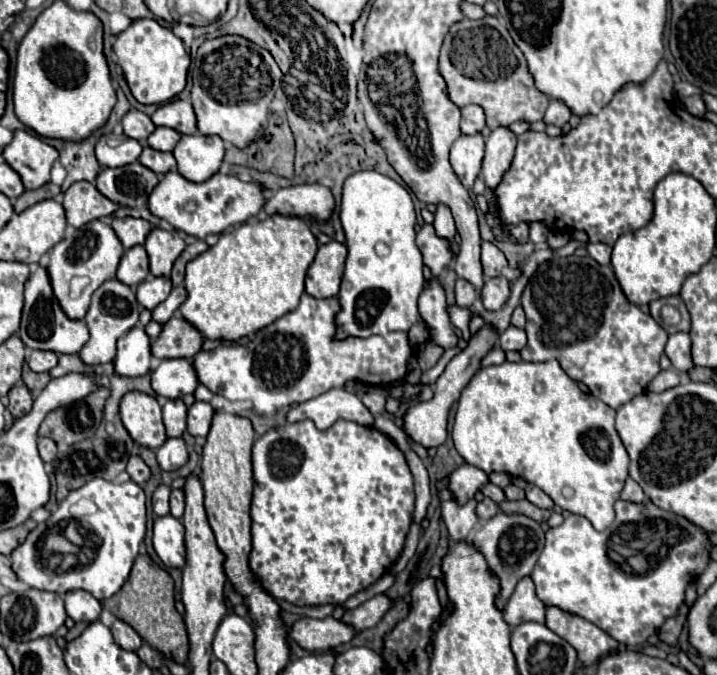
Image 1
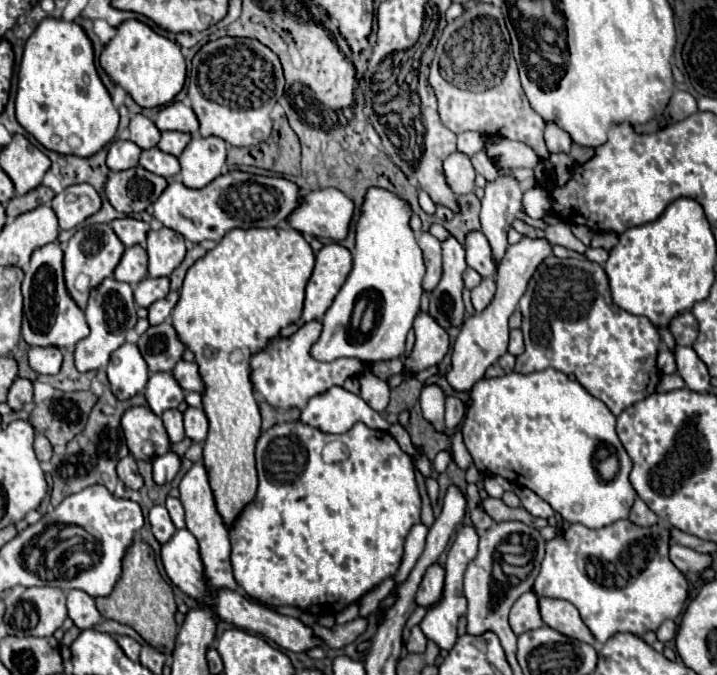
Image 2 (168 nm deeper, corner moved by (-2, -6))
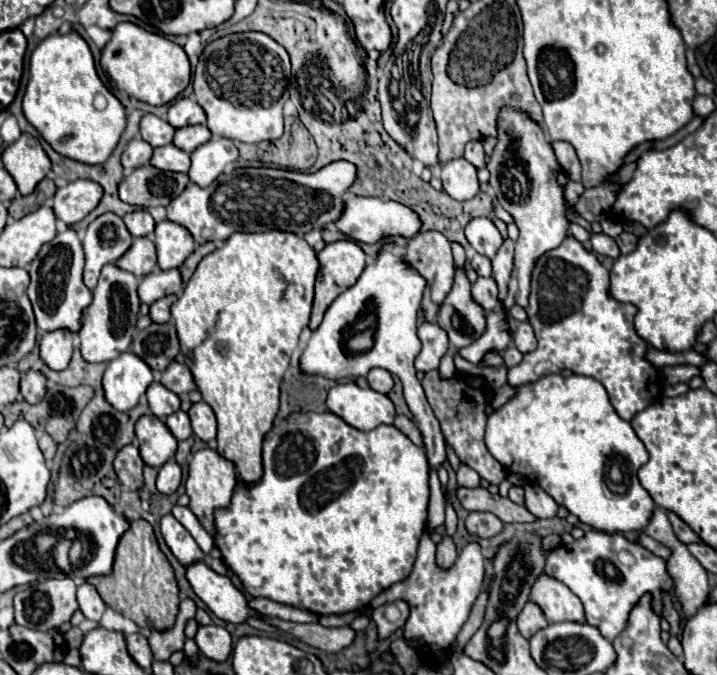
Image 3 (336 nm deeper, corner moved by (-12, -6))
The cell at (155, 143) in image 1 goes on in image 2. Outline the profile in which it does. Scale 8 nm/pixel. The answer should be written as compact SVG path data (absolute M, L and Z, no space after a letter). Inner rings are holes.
M164 131L162 133L162 139L158 143L158 147L164 151L164 153L170 153L174 157L178 157L184 147L188 145L190 141L190 135L188 133L180 133L180 131Z

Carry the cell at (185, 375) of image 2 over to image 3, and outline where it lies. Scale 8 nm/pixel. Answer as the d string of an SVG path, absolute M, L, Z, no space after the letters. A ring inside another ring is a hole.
M174 361L162 373L160 383L164 383L164 387L172 389L176 395L182 395L182 393L188 393L188 391L196 389L194 379L192 379L188 367L186 365L180 365L180 363L174 363Z

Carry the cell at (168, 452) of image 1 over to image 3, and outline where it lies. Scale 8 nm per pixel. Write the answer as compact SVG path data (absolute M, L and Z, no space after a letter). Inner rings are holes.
M170 459L168 463L164 463L158 469L156 489L160 493L164 493L164 495L172 495L180 487L180 481L182 481L182 469L180 469L180 465L174 459Z

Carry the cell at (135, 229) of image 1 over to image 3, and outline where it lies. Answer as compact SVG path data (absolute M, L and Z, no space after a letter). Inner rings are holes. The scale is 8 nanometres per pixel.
M132 211L128 215L124 215L124 223L128 227L128 231L134 237L142 237L142 235L152 235L154 233L154 219L148 211Z

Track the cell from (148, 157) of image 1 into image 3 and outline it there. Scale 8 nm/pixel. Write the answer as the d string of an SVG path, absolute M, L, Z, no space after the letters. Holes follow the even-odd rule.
M170 143L170 145L154 149L150 165L158 167L162 171L180 171L180 173L186 173L190 169L190 155L186 151L180 151L176 145Z

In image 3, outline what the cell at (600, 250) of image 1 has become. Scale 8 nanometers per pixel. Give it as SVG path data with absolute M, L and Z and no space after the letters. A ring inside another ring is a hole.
M594 233L594 235L590 237L590 245L592 245L592 249L594 249L596 253L600 253L600 255L608 255L608 257L612 257L612 259L618 259L618 257L620 257L620 249L618 249L616 241L614 241L612 237L604 235L604 233Z

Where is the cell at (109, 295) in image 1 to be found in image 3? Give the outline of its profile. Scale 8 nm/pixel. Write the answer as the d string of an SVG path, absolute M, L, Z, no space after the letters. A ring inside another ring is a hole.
M114 263L104 265L104 271L100 273L98 285L92 291L94 299L84 309L84 319L82 319L82 325L78 331L78 335L82 339L80 351L88 363L112 361L120 353L130 349L132 335L136 335L136 331L138 331L136 319L140 315L140 311L138 311L140 299L136 295L136 289L138 289L138 279L132 273L116 267Z

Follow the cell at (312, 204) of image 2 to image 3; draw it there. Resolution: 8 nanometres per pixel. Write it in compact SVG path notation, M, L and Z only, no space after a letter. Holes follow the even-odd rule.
M346 195L346 209L342 217L336 221L338 229L346 235L350 235L354 241L362 243L378 243L384 237L406 237L412 239L420 233L420 217L416 211L410 207L404 207L402 203L396 201L382 201L376 197L356 197L356 195Z

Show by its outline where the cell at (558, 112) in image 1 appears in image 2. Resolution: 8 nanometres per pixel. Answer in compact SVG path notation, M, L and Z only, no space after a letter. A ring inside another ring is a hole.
M546 123L544 139L546 139L546 147L550 149L550 153L558 153L558 151L568 153L570 151L570 143L572 143L570 135L566 135L566 131L562 131L562 127L558 127L556 123Z

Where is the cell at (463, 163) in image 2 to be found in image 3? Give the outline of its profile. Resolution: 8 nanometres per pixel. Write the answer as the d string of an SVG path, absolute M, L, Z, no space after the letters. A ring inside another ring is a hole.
M452 159L442 165L440 181L444 193L448 193L456 201L468 201L480 191L476 167L472 167L472 163L468 163L466 159Z

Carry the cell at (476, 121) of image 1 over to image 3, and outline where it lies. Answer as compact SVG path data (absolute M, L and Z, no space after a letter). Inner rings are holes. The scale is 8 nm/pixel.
M470 141L470 143L466 145L464 159L466 159L466 161L470 161L476 169L482 169L482 167L486 165L486 155L484 155L482 143L480 143L480 141Z

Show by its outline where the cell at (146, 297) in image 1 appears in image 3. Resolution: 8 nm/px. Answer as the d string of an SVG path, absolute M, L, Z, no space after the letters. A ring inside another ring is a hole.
M168 269L168 271L152 271L148 273L140 285L138 285L138 297L144 303L154 303L160 297L166 295L178 295L182 293L182 279L178 269Z

